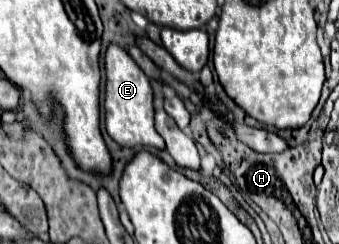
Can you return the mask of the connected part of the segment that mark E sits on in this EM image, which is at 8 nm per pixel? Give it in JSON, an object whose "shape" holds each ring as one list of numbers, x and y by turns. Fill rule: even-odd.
{"shape":[[111,44,105,56,105,68,107,68,107,86,105,86,105,128,109,136,127,148,133,146,151,146,157,150,165,150,163,138,157,134,153,126,153,88,149,84,149,78,145,72,131,60,125,48]]}

